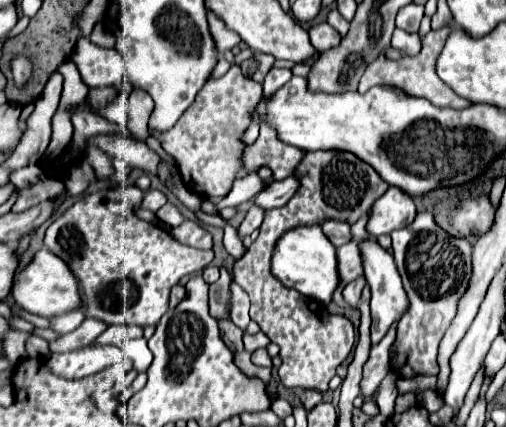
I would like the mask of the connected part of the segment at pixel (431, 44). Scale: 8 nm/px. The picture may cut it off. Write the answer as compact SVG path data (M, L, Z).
M430 31L424 39L422 39L422 51L416 57L406 57L404 61L390 61L384 55L380 55L374 63L368 65L368 69L364 71L360 83L358 83L358 91L366 93L370 87L374 85L392 85L400 91L404 91L410 97L424 97L428 99L432 105L436 107L452 107L452 109L464 109L470 105L468 99L462 99L460 95L456 95L448 85L444 85L438 77L436 77L436 57L440 55L440 49L444 47L444 33L440 31Z

